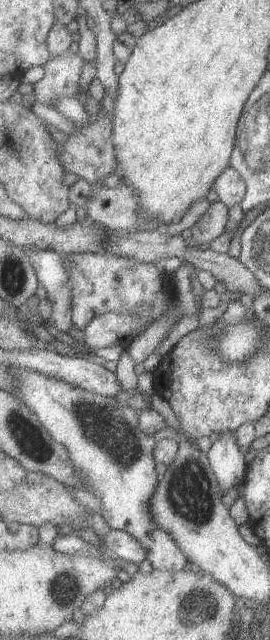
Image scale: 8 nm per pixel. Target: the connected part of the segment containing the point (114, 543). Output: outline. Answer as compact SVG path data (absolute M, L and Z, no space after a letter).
M111 529L100 540L105 552L111 558L121 558L140 564L146 559L144 547L128 532Z

